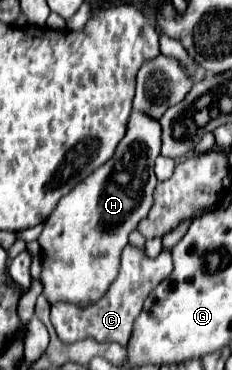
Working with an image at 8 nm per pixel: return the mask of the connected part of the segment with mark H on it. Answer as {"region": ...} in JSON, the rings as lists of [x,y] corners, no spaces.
{"region":[[[133,111],[125,139],[117,145],[113,159],[77,183],[77,187],[61,197],[57,207],[49,213],[37,241],[43,253],[43,295],[51,305],[65,301],[77,307],[87,307],[107,293],[117,277],[119,255],[127,245],[129,233],[137,229],[139,221],[145,219],[153,207],[153,191],[157,185],[153,165],[159,147],[159,121]]]}

